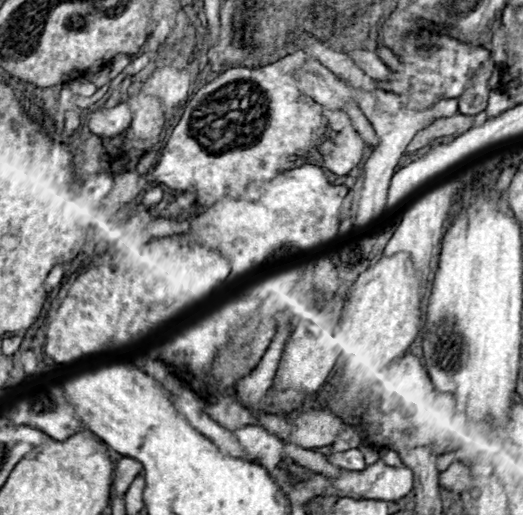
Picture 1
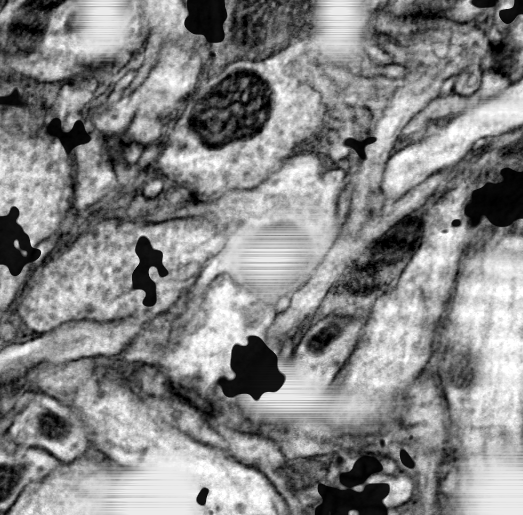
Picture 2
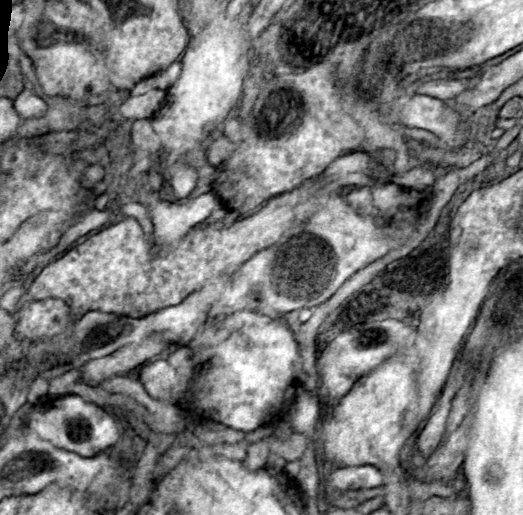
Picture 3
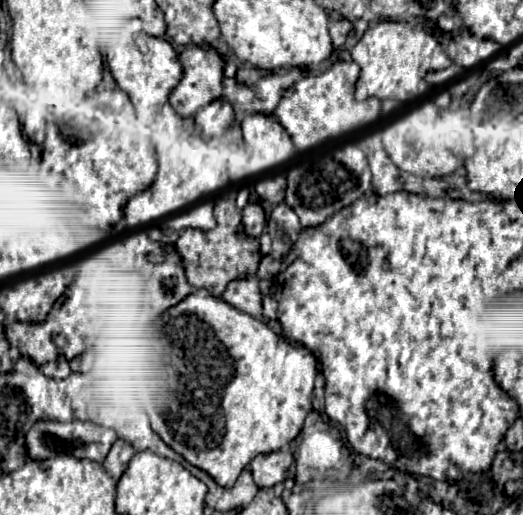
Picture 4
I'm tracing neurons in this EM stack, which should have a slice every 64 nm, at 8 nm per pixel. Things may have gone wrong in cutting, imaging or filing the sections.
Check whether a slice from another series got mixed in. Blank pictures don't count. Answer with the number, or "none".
4

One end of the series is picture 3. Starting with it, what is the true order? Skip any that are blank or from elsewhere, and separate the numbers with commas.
3, 2, 1

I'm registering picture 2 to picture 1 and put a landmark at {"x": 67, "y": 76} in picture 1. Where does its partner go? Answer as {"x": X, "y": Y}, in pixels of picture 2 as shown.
{"x": 70, "y": 71}

